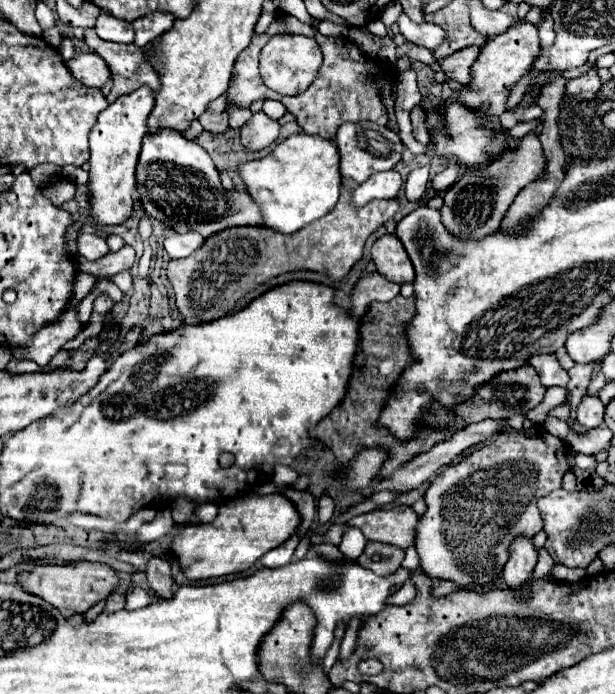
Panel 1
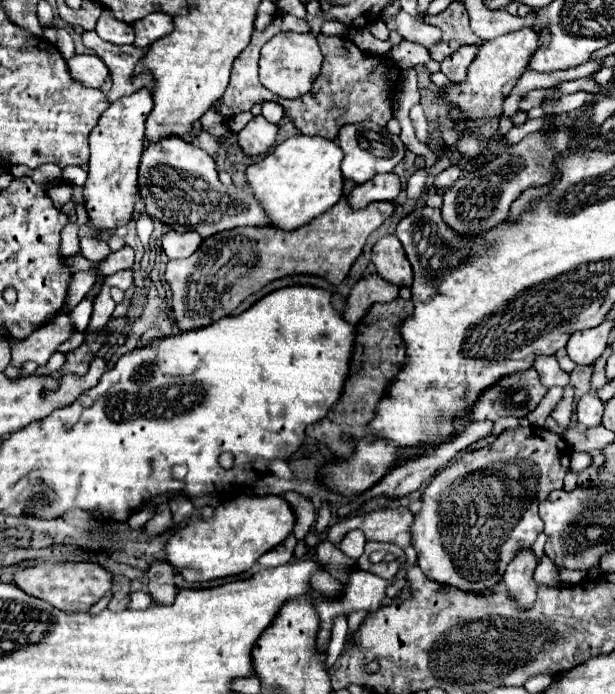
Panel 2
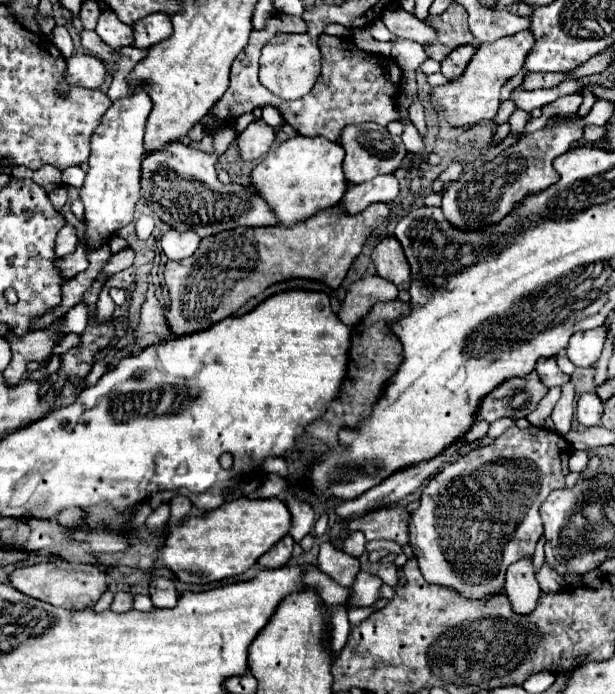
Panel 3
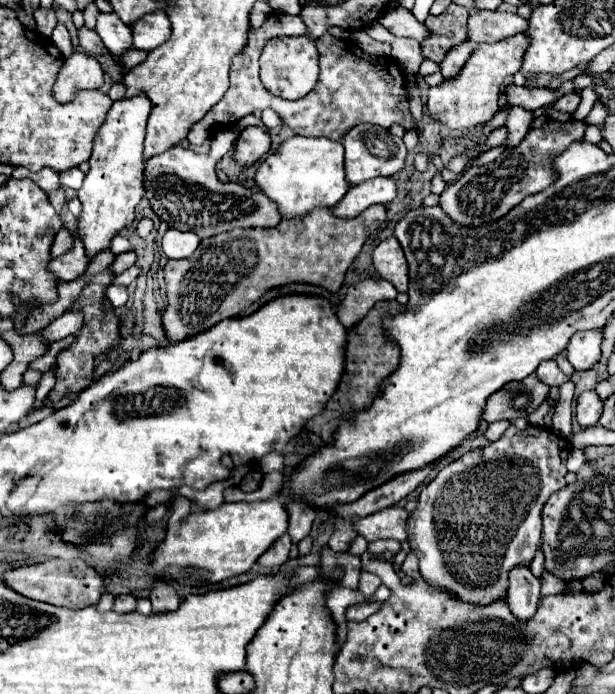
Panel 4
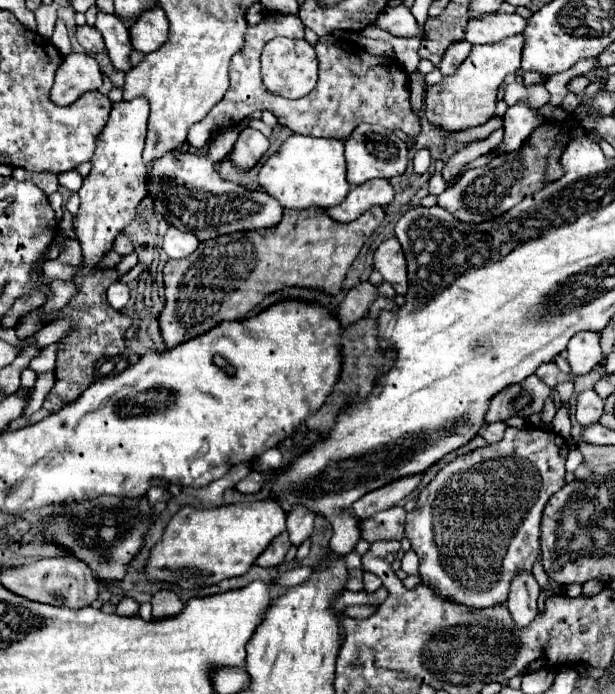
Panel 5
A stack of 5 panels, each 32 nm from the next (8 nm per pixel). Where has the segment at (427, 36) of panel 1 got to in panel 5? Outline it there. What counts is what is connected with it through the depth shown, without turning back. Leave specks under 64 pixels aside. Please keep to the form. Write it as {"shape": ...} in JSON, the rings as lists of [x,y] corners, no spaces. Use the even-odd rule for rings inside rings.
{"shape":[[[396,6],[396,8],[384,8],[384,12],[378,16],[376,24],[384,30],[388,30],[392,36],[420,36],[424,38],[424,28],[418,26],[416,18],[406,6]]]}

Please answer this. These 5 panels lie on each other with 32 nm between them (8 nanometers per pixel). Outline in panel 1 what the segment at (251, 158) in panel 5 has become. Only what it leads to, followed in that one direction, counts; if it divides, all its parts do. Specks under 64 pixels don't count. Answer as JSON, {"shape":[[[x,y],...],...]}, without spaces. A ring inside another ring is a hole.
{"shape":[[[262,110],[254,112],[252,118],[242,126],[240,138],[242,144],[250,150],[262,150],[266,146],[270,146],[280,134],[280,124],[278,120],[266,116]]]}

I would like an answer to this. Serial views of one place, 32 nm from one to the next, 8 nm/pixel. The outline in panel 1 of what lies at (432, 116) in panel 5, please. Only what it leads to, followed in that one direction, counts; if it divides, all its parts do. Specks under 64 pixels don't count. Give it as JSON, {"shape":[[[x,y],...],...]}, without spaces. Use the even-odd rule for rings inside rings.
{"shape":[[[518,20],[514,26],[510,26],[504,34],[494,36],[488,40],[480,56],[472,68],[472,84],[468,84],[470,92],[452,94],[454,100],[460,100],[468,104],[470,108],[478,108],[482,104],[488,104],[488,116],[500,116],[506,110],[508,96],[512,88],[518,84],[518,80],[528,74],[540,54],[540,38],[538,38],[538,26],[528,20]]]}

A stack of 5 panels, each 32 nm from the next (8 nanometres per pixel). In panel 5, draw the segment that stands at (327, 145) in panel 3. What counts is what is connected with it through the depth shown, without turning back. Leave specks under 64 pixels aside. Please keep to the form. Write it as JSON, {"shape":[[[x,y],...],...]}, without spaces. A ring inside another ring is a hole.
{"shape":[[[292,134],[276,154],[272,154],[258,172],[258,184],[266,194],[276,198],[282,210],[302,212],[314,206],[332,208],[344,200],[350,190],[346,180],[344,144],[332,138],[312,138]]]}

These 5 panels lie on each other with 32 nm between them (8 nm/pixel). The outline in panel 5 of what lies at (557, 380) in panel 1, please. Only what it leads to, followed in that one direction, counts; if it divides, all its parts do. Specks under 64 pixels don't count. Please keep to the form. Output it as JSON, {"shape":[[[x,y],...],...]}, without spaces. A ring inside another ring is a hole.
{"shape":[[[544,362],[544,364],[540,364],[538,370],[536,370],[536,376],[540,376],[540,380],[546,382],[550,388],[554,388],[560,382],[570,380],[570,374],[560,372],[558,366],[556,366],[556,362]]]}

